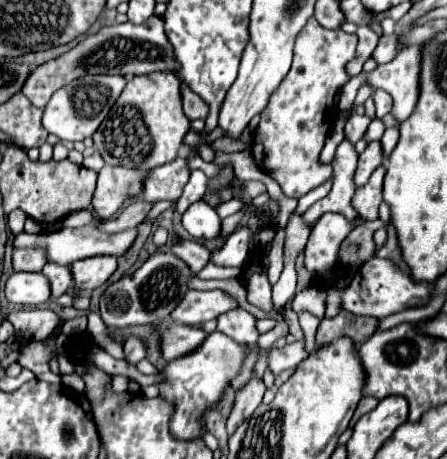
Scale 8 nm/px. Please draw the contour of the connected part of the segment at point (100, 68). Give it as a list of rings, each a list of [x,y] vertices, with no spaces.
[[[153,16],[145,24],[113,24],[107,28],[101,28],[97,34],[87,36],[83,42],[79,42],[73,50],[63,54],[63,58],[55,58],[53,62],[47,62],[45,66],[39,66],[29,74],[23,94],[33,102],[37,108],[45,108],[51,94],[65,86],[67,82],[73,82],[85,74],[121,74],[121,76],[135,76],[135,74],[149,74],[155,70],[169,70],[177,74],[177,60],[173,54],[173,46],[165,34],[163,18]]]

